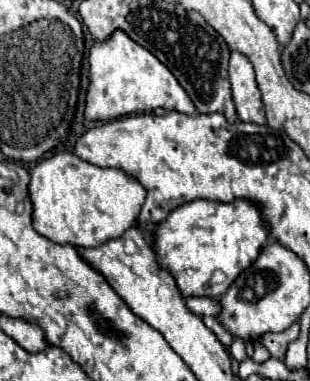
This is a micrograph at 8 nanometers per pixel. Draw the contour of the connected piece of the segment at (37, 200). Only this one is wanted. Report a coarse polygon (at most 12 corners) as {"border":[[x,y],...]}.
{"border":[[71,152],[29,168],[33,228],[95,248],[137,226],[145,188]]}

